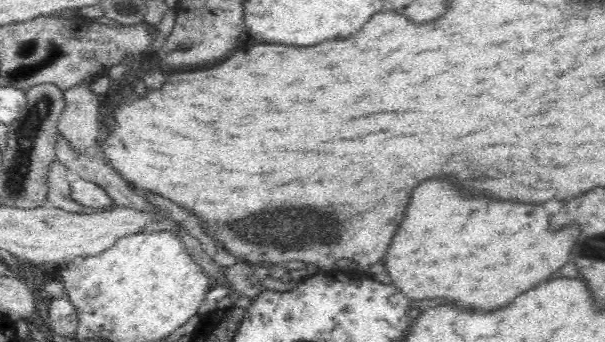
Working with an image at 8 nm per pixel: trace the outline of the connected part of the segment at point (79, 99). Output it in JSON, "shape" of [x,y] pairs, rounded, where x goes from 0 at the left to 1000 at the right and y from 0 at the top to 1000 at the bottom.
{"shape":[[[147,243],[121,251],[104,266],[107,316],[96,351],[93,383],[104,406],[124,430],[127,444],[144,444],[164,398],[167,310],[164,278],[147,260]]]}

